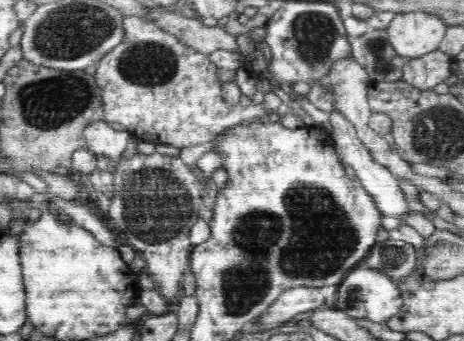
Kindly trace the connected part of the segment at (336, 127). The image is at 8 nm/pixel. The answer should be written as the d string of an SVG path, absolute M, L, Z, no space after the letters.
M333 108L330 112L329 122L332 126L332 131L329 134L332 140L334 140L334 149L338 157L344 161L344 163L348 163L350 167L353 167L360 184L362 184L364 190L370 195L370 198L374 199L374 204L378 205L380 214L386 217L397 218L404 224L411 211L397 178L388 171L386 166L380 165L376 163L375 159L372 159L370 152L364 149L352 122L350 122L338 108Z

